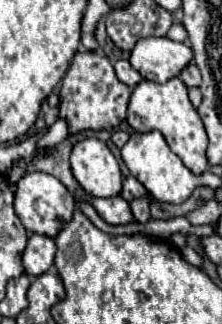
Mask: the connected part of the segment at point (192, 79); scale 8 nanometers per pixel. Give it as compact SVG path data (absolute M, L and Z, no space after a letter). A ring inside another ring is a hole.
M191 61L187 67L183 67L183 71L179 73L179 79L187 85L187 87L197 87L201 85L201 73L197 69L197 65Z

